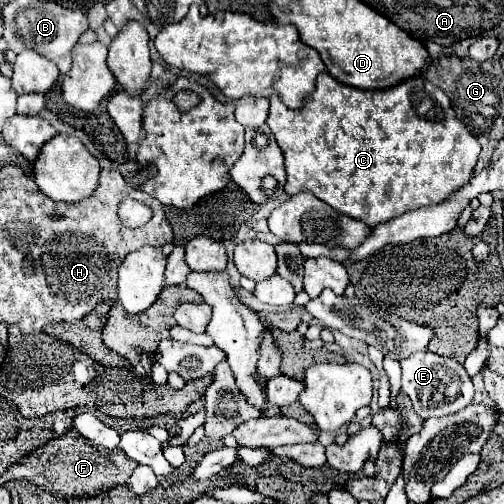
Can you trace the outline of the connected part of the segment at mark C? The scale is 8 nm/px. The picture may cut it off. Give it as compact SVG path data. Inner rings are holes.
M320 73L316 79L316 89L304 99L304 107L302 109L288 109L282 99L278 95L270 97L270 115L268 115L268 127L272 129L278 147L284 153L284 165L286 165L286 185L284 191L288 195L296 195L302 191L310 191L314 193L318 199L322 199L324 203L328 203L332 209L346 213L348 217L356 217L368 225L380 225L386 223L394 217L400 217L408 211L420 209L420 207L428 207L428 205L436 205L444 199L448 199L448 195L452 195L452 191L456 191L456 187L462 187L464 183L468 183L468 179L472 177L474 165L478 161L480 155L480 143L478 139L468 133L468 129L458 121L458 117L454 115L454 109L450 105L450 99L446 97L446 93L438 87L434 87L430 81L426 81L424 77L414 77L410 81L404 81L396 87L384 89L384 91L362 91L350 85L344 85L340 81L336 81L330 73Z

